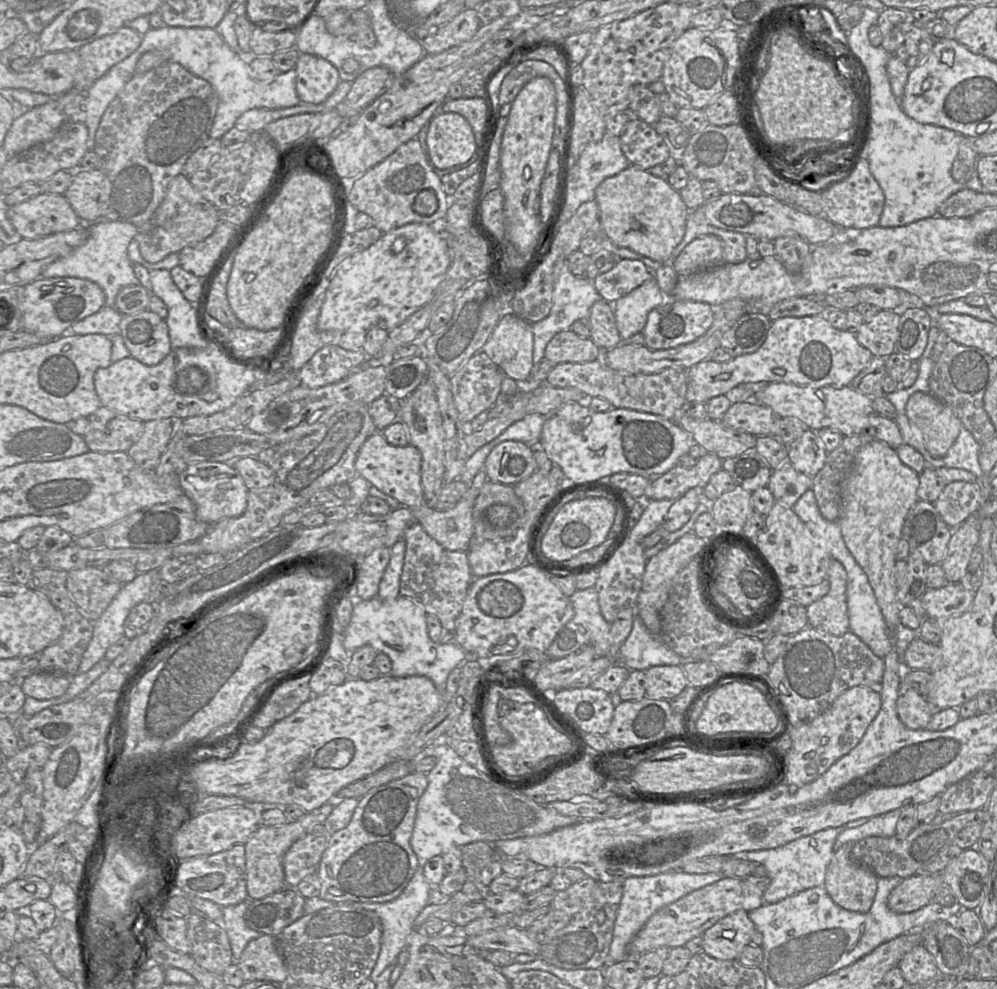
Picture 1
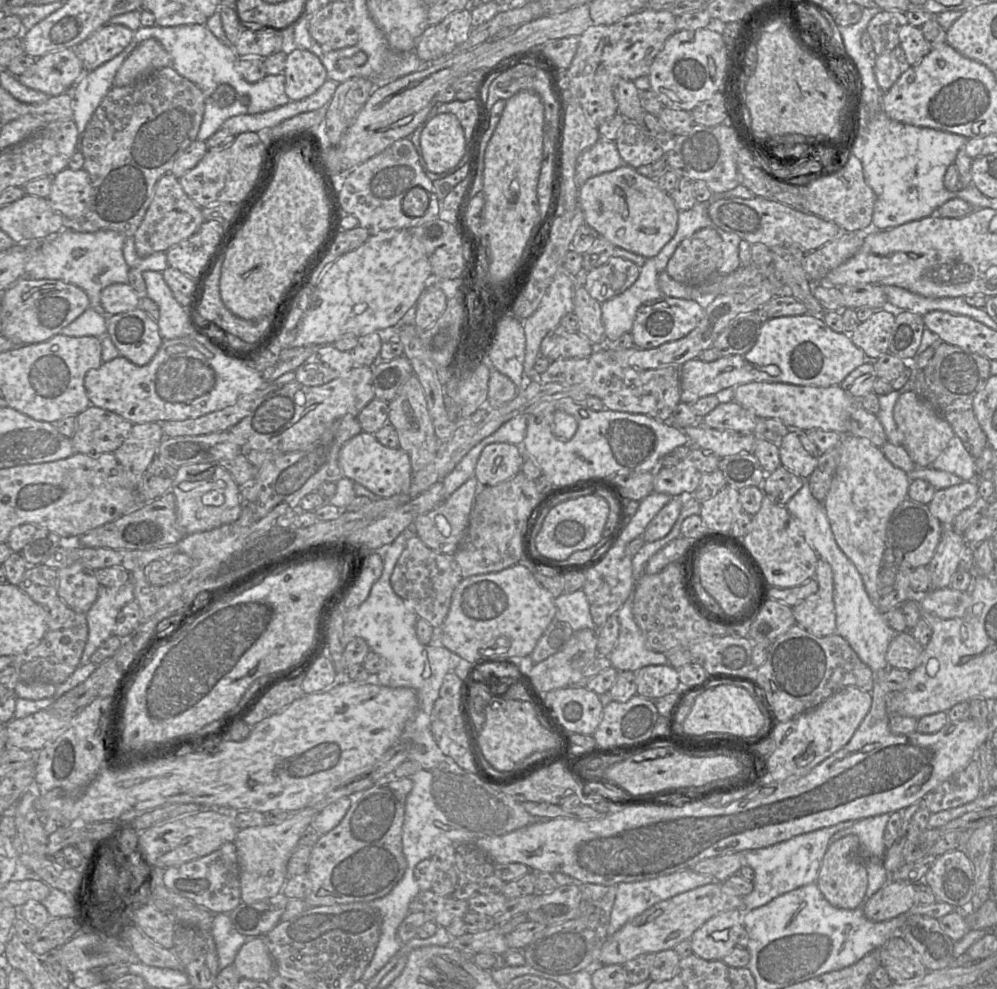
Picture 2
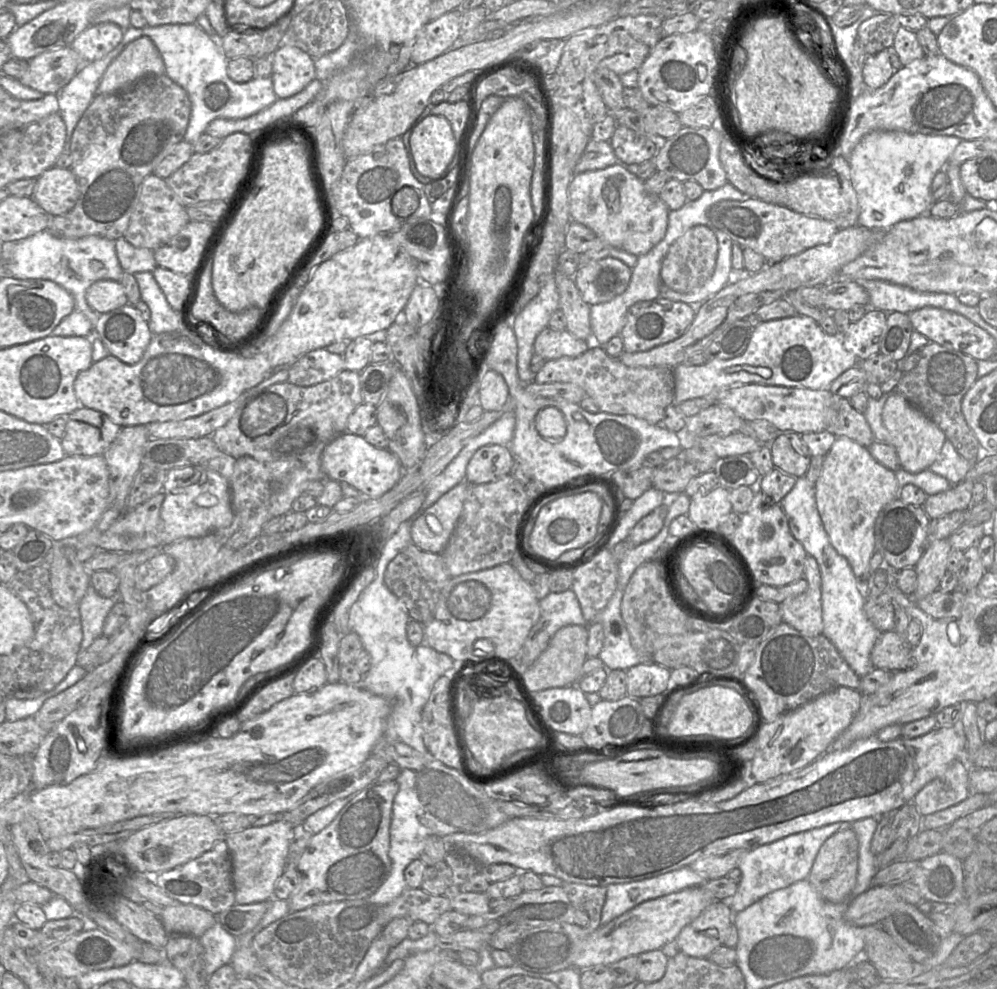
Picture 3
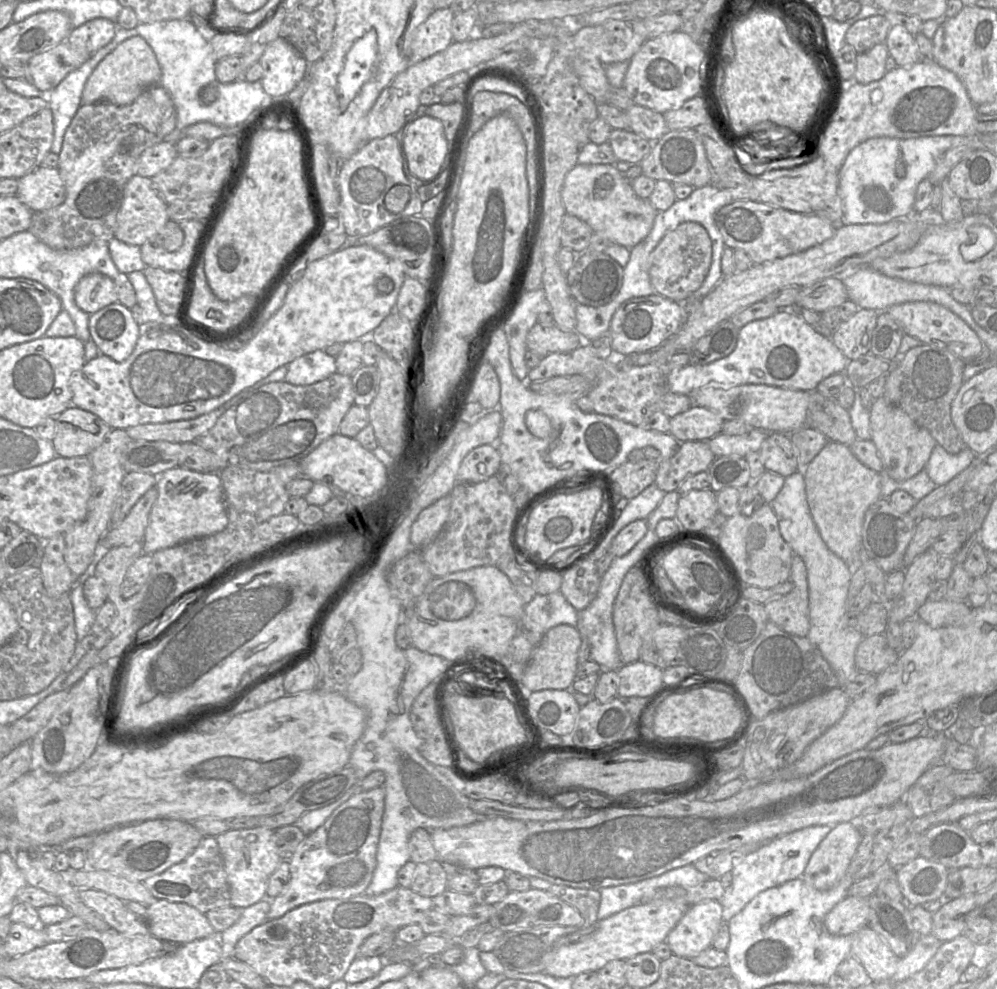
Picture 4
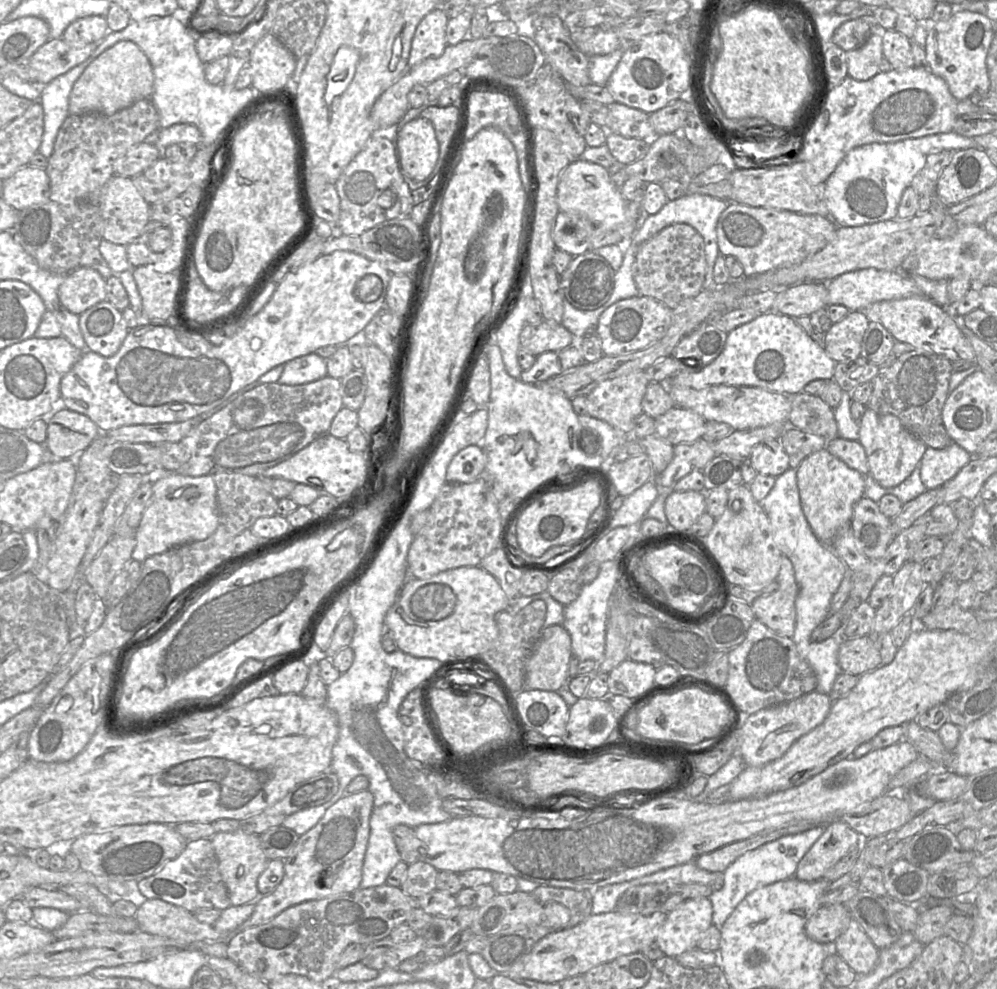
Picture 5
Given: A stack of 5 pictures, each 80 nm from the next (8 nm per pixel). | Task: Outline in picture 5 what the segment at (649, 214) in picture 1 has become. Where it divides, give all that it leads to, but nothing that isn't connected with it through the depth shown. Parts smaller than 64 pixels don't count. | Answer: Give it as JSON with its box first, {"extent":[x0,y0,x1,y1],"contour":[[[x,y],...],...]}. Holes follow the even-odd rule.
{"extent":[557,159,630,227],"contour":[[[577,159],[571,162],[560,175],[557,187],[557,203],[560,211],[580,214],[594,225],[612,227],[624,223],[626,220],[625,208],[627,201],[630,200],[625,199],[621,194],[620,188],[617,188],[611,181],[609,170],[601,165]]]}

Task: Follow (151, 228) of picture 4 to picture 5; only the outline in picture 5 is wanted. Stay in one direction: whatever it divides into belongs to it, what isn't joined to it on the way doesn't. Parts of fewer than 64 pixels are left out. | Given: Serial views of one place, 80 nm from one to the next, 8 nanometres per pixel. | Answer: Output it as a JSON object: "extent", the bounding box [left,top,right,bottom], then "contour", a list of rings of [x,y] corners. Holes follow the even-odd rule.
{"extent":[101,175,150,245],"contour":[[[113,175],[101,194],[101,212],[104,221],[103,240],[128,245],[136,239],[150,221],[150,203],[138,191],[133,178]]]}

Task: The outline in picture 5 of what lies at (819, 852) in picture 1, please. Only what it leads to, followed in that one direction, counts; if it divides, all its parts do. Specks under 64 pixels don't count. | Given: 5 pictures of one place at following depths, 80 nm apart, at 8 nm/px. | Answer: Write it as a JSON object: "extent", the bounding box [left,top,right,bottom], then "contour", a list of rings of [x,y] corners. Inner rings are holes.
{"extent":[708,825,824,928],"contour":[[[823,825],[816,826],[799,834],[783,836],[746,852],[732,862],[723,872],[724,884],[722,888],[708,897],[713,909],[712,924],[720,928],[737,905],[755,889],[793,877],[798,863],[821,837],[824,828]]]}

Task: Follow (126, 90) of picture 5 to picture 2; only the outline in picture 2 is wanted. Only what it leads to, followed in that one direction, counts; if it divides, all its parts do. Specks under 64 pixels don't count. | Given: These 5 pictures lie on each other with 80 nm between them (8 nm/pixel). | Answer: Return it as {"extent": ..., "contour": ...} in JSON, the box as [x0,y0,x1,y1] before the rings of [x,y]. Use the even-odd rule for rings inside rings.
{"extent":[113,39,172,87],"contour":[[[155,39],[141,42],[118,69],[113,87],[123,87],[135,83],[144,75],[171,66],[172,58]]]}

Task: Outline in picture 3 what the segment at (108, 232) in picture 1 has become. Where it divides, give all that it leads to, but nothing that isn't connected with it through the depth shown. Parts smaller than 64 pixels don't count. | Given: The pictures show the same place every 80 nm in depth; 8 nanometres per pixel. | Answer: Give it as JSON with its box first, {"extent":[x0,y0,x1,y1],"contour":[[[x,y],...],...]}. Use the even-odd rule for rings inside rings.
{"extent":[1,230,122,326],"contour":[[[48,230],[12,242],[3,242],[1,261],[6,267],[7,276],[17,279],[50,280],[66,289],[74,298],[75,310],[83,313],[95,326],[99,313],[86,301],[88,288],[99,280],[120,281],[122,269],[115,249],[115,240],[99,236],[83,238],[58,237]]]}

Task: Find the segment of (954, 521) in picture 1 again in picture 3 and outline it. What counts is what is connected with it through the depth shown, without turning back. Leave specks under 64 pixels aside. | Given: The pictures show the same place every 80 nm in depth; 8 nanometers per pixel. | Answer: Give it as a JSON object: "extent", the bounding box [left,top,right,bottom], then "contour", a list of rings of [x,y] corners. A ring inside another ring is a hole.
{"extent":[922,482,972,519],"contour":[[[960,482],[944,492],[928,496],[922,506],[930,519],[964,511],[972,506],[971,488],[972,483]]]}

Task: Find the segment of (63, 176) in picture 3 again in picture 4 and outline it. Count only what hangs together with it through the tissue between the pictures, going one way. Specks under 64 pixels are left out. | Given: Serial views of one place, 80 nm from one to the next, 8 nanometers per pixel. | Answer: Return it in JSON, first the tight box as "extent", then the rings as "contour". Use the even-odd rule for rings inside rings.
{"extent":[16,166,66,212],"contour":[[[39,166],[18,179],[16,196],[33,212],[42,211],[62,204],[66,189],[58,168]]]}

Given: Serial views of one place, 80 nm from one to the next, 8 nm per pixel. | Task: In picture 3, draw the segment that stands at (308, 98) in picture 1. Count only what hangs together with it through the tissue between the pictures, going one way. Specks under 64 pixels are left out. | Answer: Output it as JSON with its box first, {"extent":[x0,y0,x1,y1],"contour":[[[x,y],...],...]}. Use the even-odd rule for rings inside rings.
{"extent":[271,43,315,98],"contour":[[[282,43],[273,53],[271,79],[278,98],[296,95],[315,78],[315,59],[295,44]]]}

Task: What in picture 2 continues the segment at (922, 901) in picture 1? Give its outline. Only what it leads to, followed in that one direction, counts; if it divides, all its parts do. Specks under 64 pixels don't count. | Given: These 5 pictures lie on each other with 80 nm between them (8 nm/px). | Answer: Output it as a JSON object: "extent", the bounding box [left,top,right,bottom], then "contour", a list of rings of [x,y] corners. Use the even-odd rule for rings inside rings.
{"extent":[861,881,915,922],"contour":[[[890,881],[865,900],[861,906],[865,916],[880,922],[907,913],[915,905],[915,884]]]}

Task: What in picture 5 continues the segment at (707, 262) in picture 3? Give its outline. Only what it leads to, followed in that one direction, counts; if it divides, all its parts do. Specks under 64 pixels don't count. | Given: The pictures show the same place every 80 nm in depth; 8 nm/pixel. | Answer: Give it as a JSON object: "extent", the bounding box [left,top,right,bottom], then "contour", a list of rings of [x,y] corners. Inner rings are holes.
{"extent":[633,223,706,309],"contour":[[[676,223],[641,244],[633,265],[633,277],[640,295],[652,297],[674,309],[703,289],[706,265],[703,237],[691,225]]]}

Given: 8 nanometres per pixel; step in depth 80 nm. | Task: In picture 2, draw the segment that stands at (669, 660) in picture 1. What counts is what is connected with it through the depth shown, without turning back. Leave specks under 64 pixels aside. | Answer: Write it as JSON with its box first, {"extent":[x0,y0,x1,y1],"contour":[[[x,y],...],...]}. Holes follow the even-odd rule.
{"extent":[607,596,666,671],"contour":[[[631,596],[617,611],[620,631],[616,646],[607,656],[617,671],[637,671],[649,665],[666,665],[666,656],[649,648],[631,608]]]}

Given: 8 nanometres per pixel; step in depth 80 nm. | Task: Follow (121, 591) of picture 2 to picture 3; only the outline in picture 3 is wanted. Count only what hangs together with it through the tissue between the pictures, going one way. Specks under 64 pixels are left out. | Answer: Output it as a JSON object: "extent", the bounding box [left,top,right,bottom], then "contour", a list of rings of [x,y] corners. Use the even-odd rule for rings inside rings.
{"extent":[78,586,119,650],"contour":[[[91,586],[88,588],[78,606],[83,631],[81,650],[87,649],[97,637],[102,635],[104,620],[111,608],[119,601],[119,588],[118,594],[111,597],[99,595]]]}

